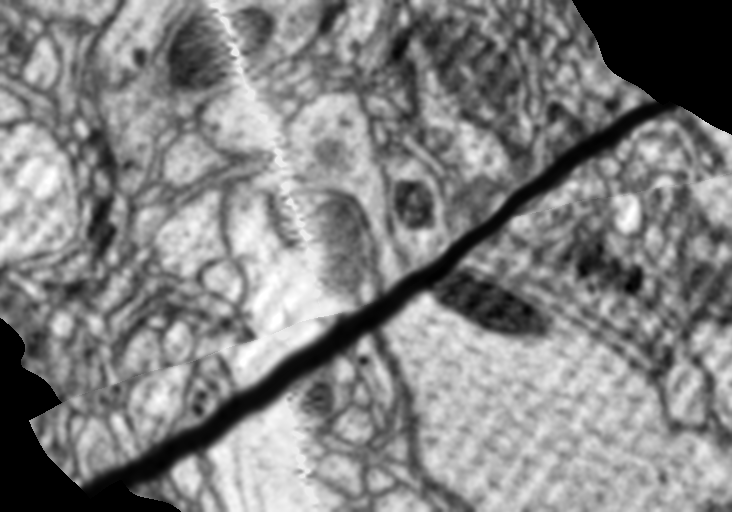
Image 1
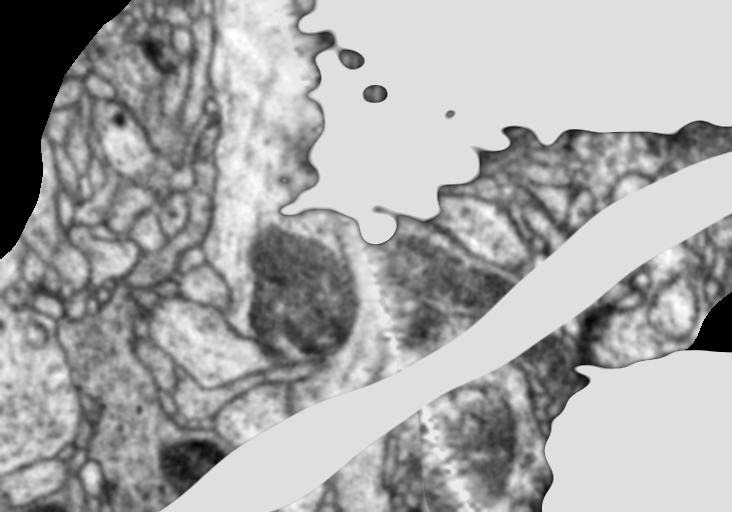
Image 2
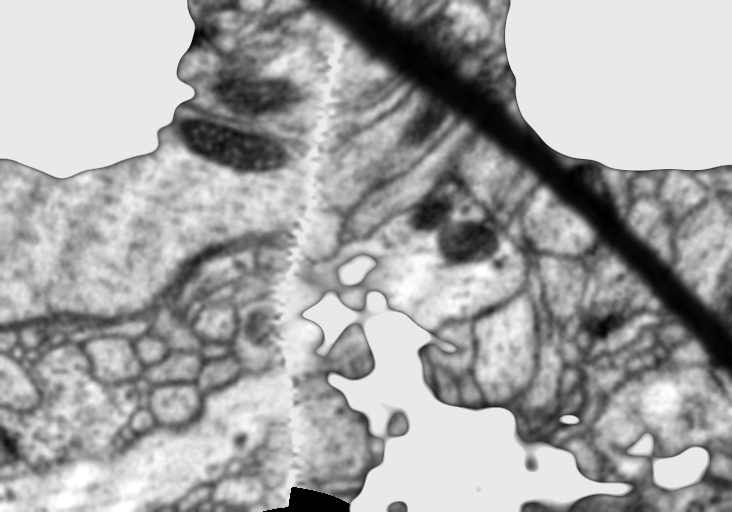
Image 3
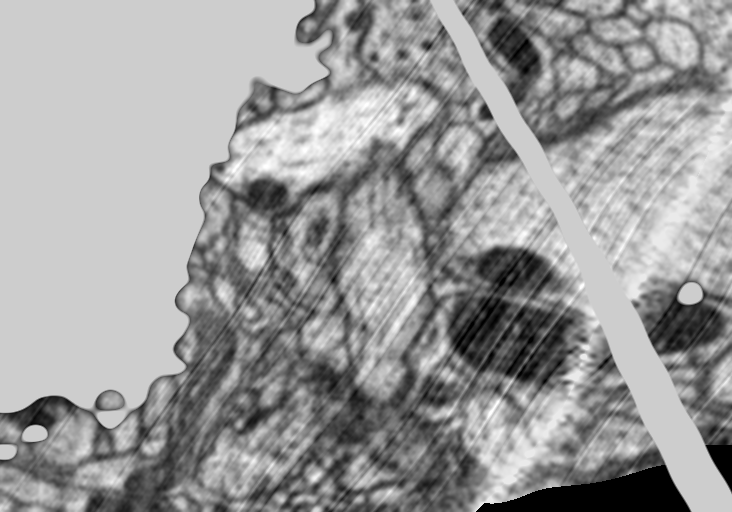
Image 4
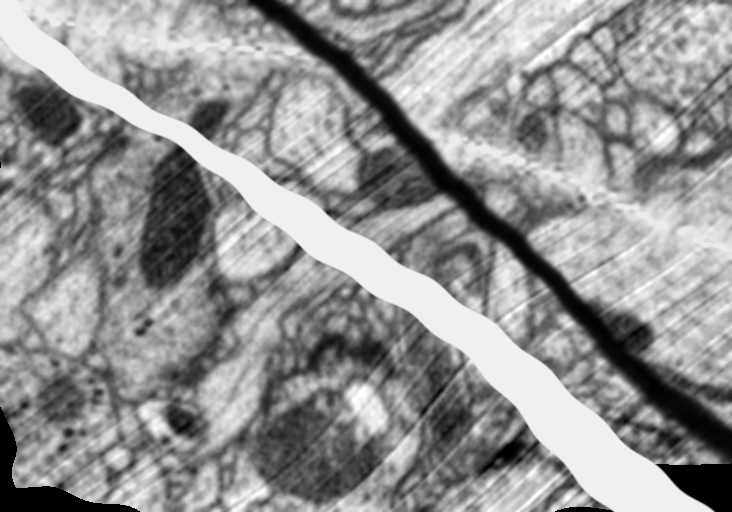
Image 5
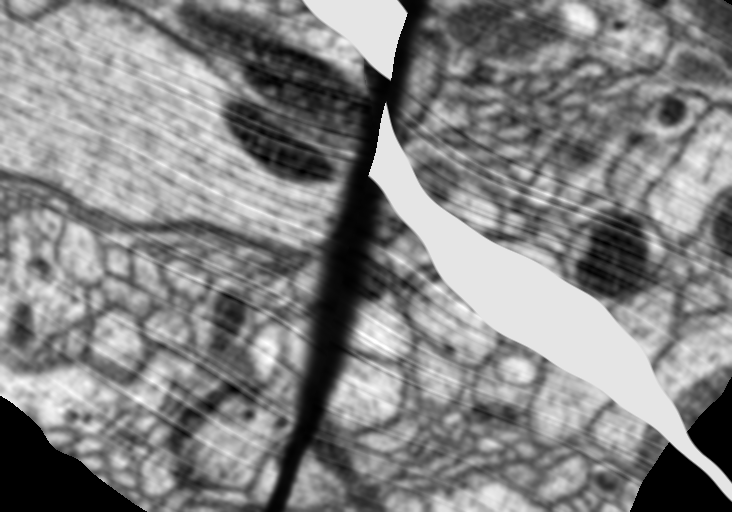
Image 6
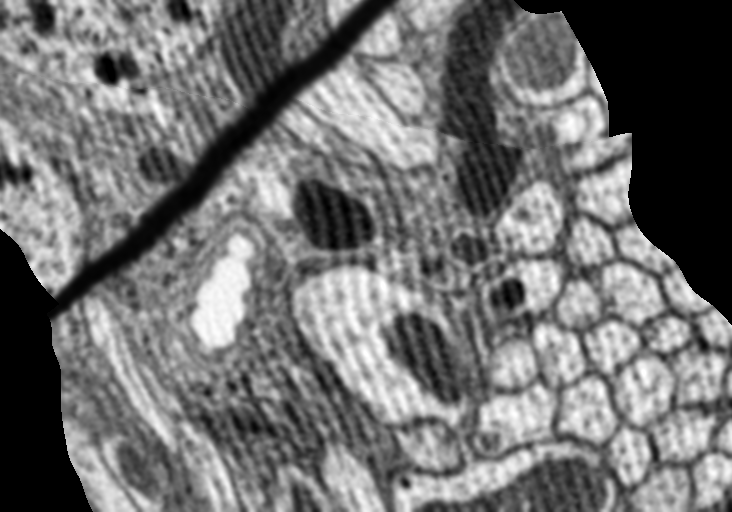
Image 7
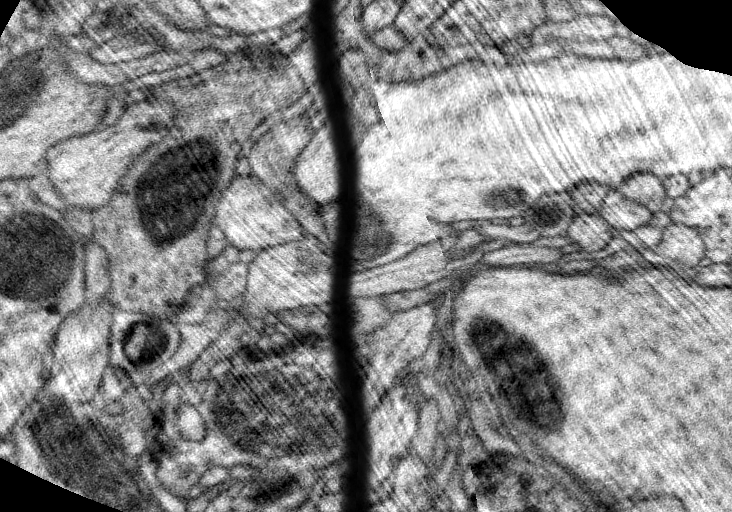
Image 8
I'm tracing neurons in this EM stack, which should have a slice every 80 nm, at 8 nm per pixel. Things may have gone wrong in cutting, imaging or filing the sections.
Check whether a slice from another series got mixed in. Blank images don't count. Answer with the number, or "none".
7

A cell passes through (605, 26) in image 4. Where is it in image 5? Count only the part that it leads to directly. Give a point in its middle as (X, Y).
(576, 92)

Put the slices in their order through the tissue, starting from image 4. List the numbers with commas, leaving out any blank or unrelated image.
4, 6, 3, 1, 8, 2, 5

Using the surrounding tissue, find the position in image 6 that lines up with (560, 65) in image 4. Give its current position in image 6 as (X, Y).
(197, 299)

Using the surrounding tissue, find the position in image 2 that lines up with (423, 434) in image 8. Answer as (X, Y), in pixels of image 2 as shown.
(500, 195)

